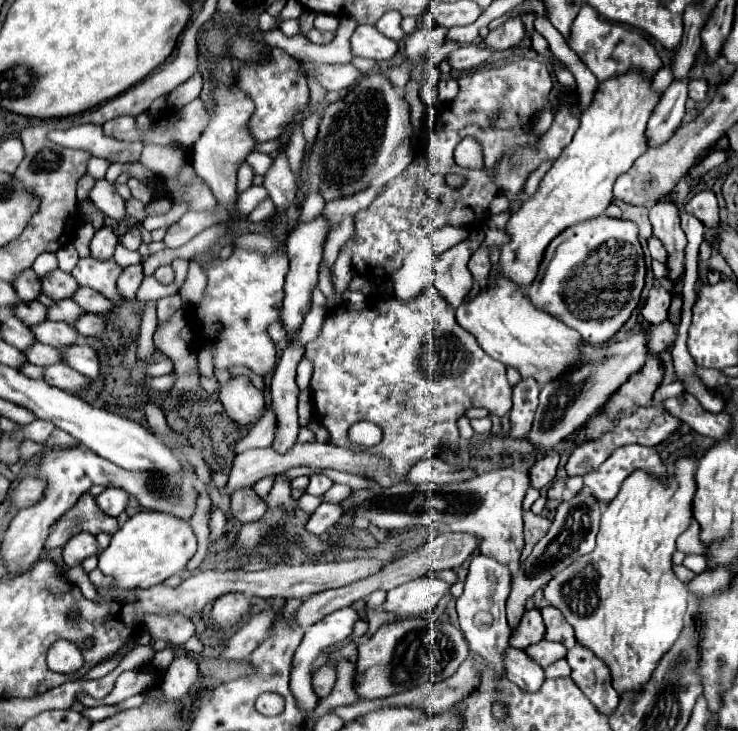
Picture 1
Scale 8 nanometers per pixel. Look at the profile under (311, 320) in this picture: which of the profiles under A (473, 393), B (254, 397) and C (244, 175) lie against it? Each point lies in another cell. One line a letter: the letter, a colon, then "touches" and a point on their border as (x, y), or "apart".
A: touches (319, 331)
B: apart
C: apart

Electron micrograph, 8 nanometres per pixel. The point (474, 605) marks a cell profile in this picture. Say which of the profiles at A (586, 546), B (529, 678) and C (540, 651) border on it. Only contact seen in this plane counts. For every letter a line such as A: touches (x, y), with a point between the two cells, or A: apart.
A: touches (507, 599)
B: touches (502, 661)
C: apart

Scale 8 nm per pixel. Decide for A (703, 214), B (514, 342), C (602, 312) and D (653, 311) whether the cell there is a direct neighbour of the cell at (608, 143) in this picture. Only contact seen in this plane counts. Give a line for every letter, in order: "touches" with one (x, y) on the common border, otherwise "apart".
A: apart
B: touches (511, 279)
C: touches (575, 223)
D: apart

